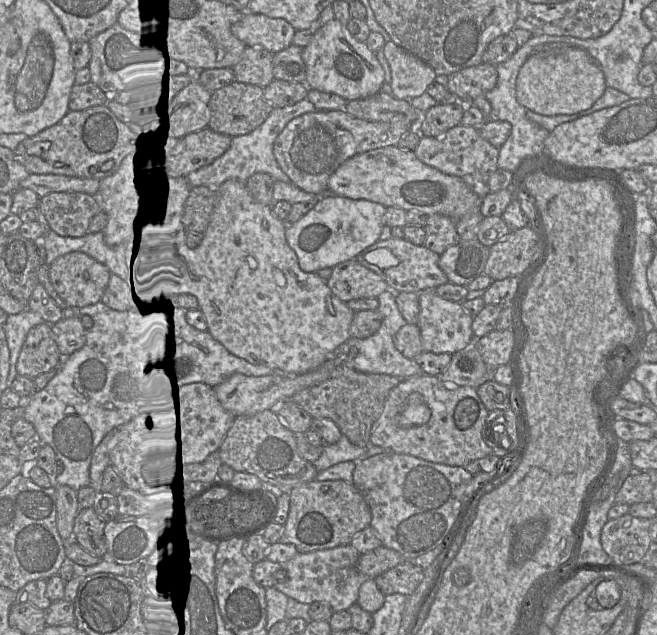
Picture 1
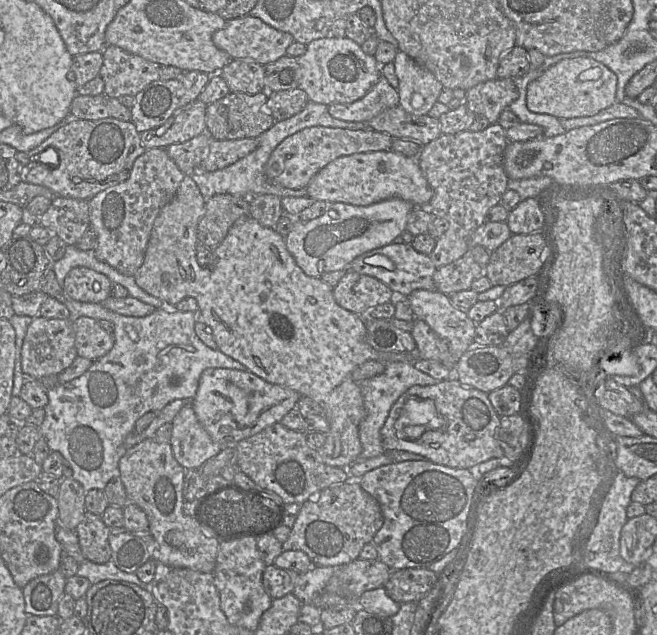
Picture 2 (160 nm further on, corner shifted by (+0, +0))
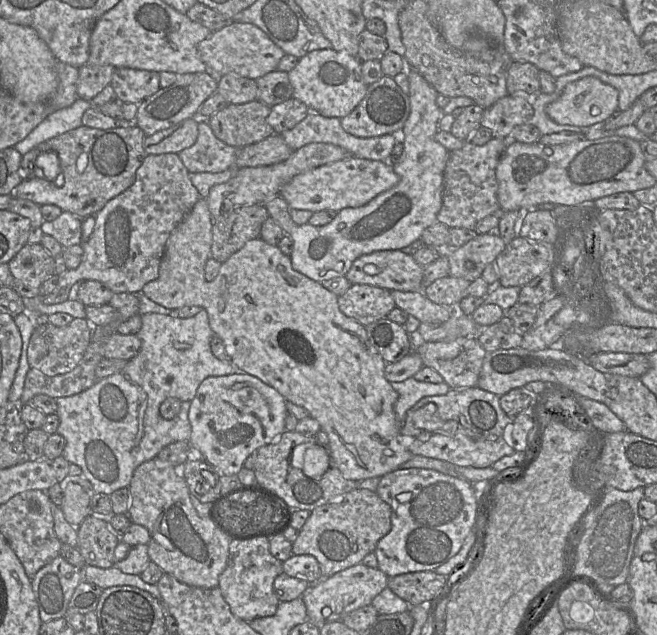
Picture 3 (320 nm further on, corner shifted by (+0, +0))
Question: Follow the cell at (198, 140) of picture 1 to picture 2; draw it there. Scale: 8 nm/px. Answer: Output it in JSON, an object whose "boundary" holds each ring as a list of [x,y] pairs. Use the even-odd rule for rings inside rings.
{"boundary":[[[255,138],[213,139],[196,171],[216,171],[225,168],[247,156],[257,147],[257,144]]]}

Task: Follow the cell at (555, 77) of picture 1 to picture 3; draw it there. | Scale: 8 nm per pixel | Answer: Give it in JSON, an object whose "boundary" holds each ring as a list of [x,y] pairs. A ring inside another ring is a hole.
{"boundary":[[[595,76],[568,83],[546,112],[559,124],[578,127],[605,122],[618,110],[618,90]]]}

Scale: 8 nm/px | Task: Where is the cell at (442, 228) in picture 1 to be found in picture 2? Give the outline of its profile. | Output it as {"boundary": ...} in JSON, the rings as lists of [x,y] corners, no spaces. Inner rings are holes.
{"boundary":[[[496,122],[485,130],[462,131],[456,134],[441,134],[437,139],[424,145],[417,157],[417,163],[433,190],[433,197],[426,208],[449,223],[446,232],[436,239],[434,250],[429,255],[436,268],[450,264],[469,251],[469,240],[475,230],[485,222],[487,212],[501,202],[508,189],[508,176],[504,169],[504,153],[509,144],[506,130]]]}

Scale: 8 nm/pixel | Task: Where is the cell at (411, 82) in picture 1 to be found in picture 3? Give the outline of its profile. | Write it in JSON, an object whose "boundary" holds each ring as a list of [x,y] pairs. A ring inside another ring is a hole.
{"boundary":[[[410,68],[407,76],[408,76],[409,88],[410,88],[409,93],[408,93],[409,102],[410,102],[410,113],[409,113],[409,116],[402,128],[402,131],[392,133],[393,135],[397,135],[397,140],[401,141],[403,143],[403,147],[404,147],[400,158],[393,165],[393,170],[399,177],[399,181],[394,187],[379,194],[374,199],[372,199],[367,204],[365,204],[361,207],[345,208],[345,209],[342,209],[342,210],[336,212],[336,215],[333,218],[333,220],[324,226],[312,226],[308,223],[303,224],[303,225],[297,225],[292,220],[292,218],[290,216],[290,208],[289,208],[287,202],[280,196],[277,196],[274,199],[272,199],[264,204],[270,217],[272,217],[280,225],[280,227],[283,230],[283,233],[288,234],[293,241],[293,249],[289,256],[289,258],[291,260],[292,268],[316,282],[321,283],[325,280],[329,280],[329,279],[340,277],[340,276],[345,276],[346,273],[349,271],[352,263],[358,257],[360,257],[362,255],[370,254],[370,253],[373,253],[376,251],[381,251],[381,250],[400,250],[400,249],[408,246],[412,242],[419,240],[423,230],[437,221],[437,215],[438,215],[438,213],[441,209],[441,206],[442,206],[443,173],[444,173],[444,169],[445,169],[445,166],[446,166],[446,163],[447,163],[447,160],[449,157],[449,153],[450,153],[447,149],[445,149],[444,146],[442,146],[435,140],[435,134],[437,133],[438,130],[440,130],[439,126],[438,126],[438,122],[441,118],[442,109],[439,108],[436,103],[436,97],[438,95],[437,91],[424,79],[424,77],[419,72],[417,72],[413,68]]]}

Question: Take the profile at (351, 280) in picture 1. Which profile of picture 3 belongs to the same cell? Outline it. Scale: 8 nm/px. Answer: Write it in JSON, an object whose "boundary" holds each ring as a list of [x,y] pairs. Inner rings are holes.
{"boundary":[[[352,284],[337,302],[344,315],[363,326],[385,318],[396,307],[390,291],[367,284]]]}

